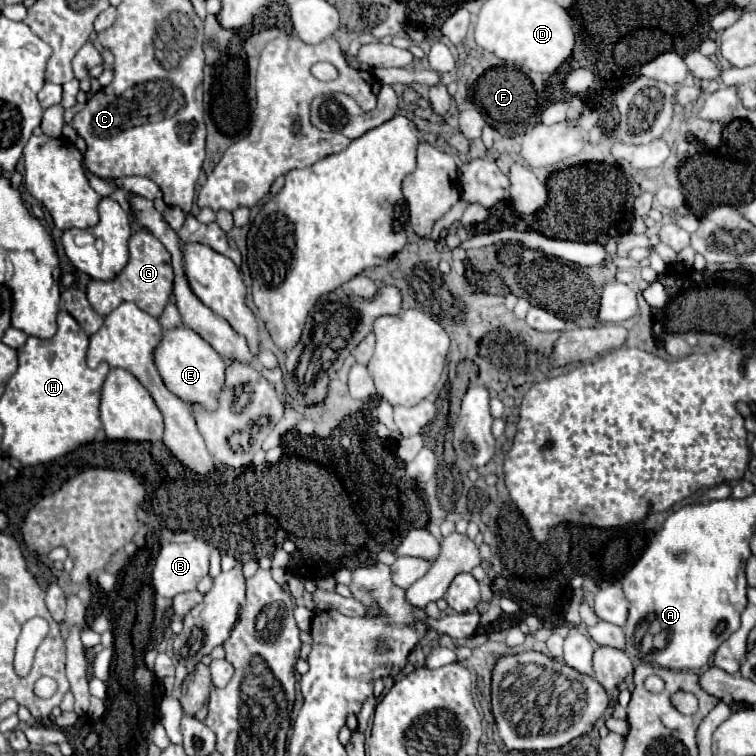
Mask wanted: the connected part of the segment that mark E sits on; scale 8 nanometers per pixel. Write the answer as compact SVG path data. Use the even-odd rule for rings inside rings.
M186 326L166 330L154 350L154 364L172 394L188 404L202 404L208 410L216 408L218 394L224 386L224 360L200 334Z

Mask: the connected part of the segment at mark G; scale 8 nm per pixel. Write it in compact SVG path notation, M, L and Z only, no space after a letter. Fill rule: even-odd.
M140 230L132 234L130 238L130 260L124 266L124 270L114 280L108 280L108 282L90 280L86 288L86 296L88 296L90 306L100 316L108 316L122 302L134 302L140 310L158 318L172 296L172 276L174 272L172 272L168 250L162 246L162 242L152 232Z

